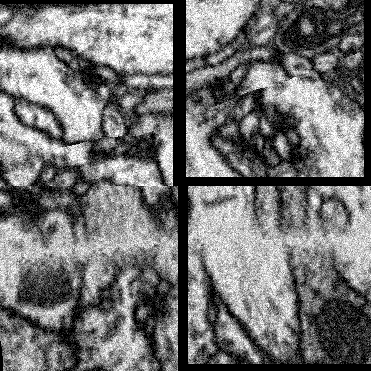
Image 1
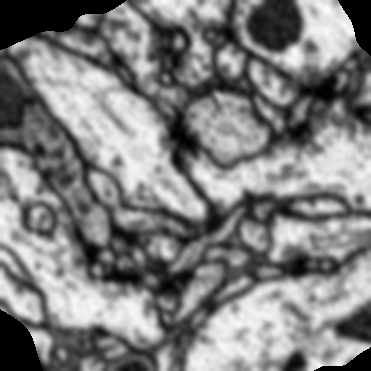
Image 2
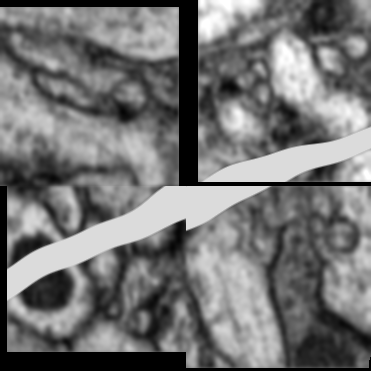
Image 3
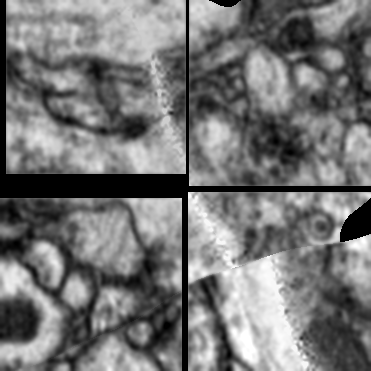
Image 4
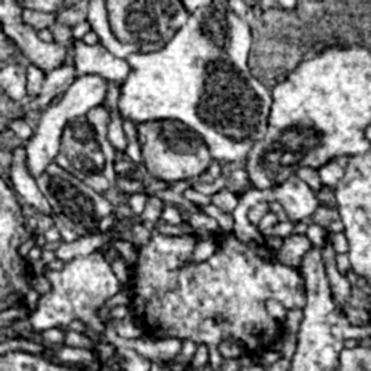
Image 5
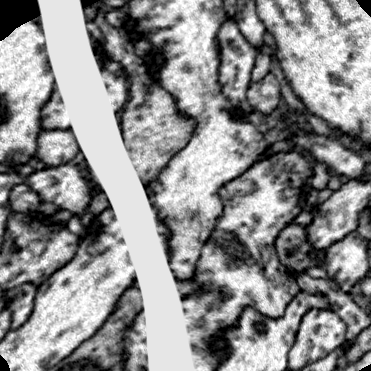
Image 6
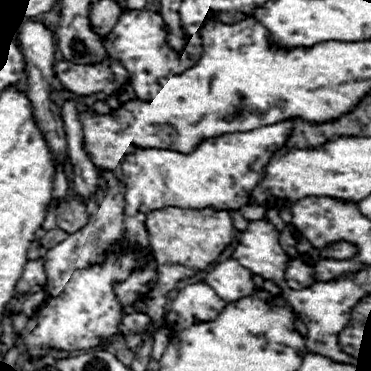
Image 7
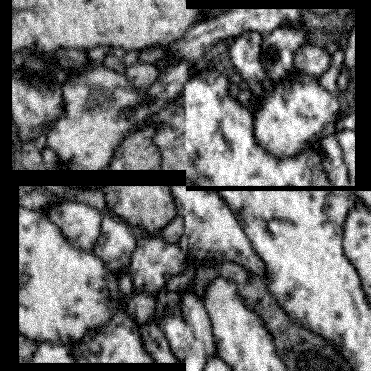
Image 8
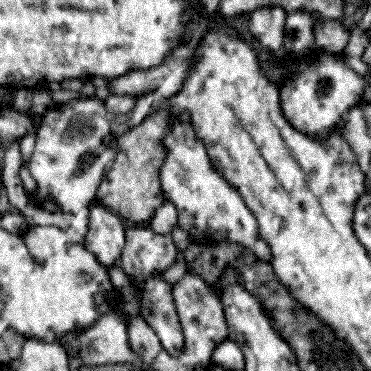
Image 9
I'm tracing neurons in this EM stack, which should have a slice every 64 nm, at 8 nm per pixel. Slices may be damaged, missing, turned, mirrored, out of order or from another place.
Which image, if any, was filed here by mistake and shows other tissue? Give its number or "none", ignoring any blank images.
5

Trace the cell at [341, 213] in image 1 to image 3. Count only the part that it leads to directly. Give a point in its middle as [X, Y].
[344, 235]

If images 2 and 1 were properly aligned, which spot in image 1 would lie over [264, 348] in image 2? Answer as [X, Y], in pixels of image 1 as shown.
[154, 13]

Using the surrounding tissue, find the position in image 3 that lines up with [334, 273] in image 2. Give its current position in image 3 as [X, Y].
[76, 27]

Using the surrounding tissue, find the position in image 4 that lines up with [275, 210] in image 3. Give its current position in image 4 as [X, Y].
[249, 199]

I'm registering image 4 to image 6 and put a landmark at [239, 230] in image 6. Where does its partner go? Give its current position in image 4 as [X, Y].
[230, 171]

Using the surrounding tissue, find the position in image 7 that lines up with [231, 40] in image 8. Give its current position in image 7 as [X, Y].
[52, 88]

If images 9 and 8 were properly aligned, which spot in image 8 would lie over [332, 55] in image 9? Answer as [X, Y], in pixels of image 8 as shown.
[307, 78]

